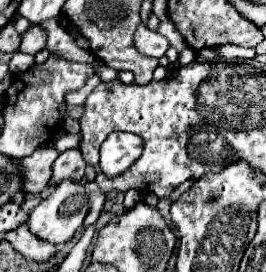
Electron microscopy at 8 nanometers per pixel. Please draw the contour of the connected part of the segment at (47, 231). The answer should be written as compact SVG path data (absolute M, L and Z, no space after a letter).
M67 180L67 182L59 182L53 188L53 192L29 214L27 224L29 224L29 230L37 238L51 242L51 244L63 244L63 242L69 242L73 238L77 228L83 224L87 212L89 212L89 200L85 196L83 184Z

